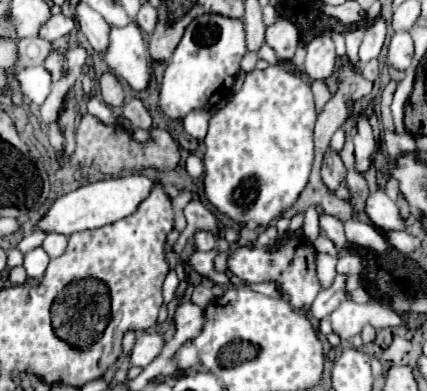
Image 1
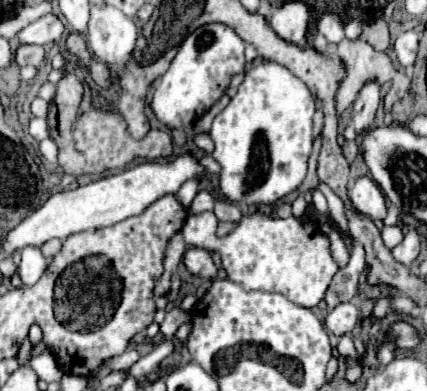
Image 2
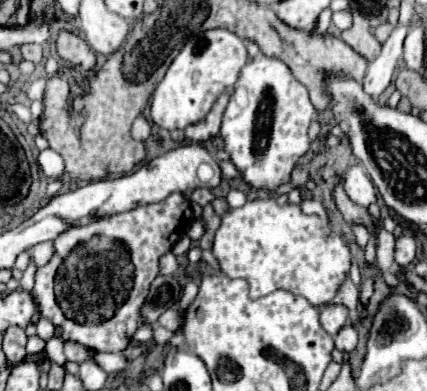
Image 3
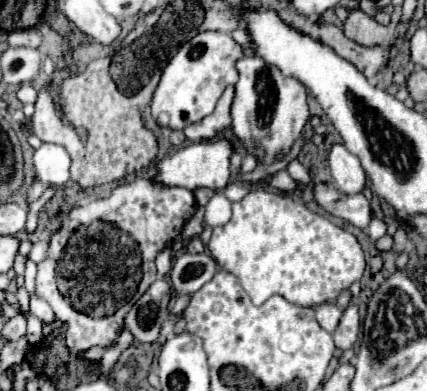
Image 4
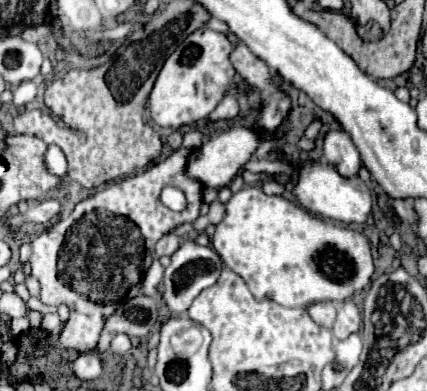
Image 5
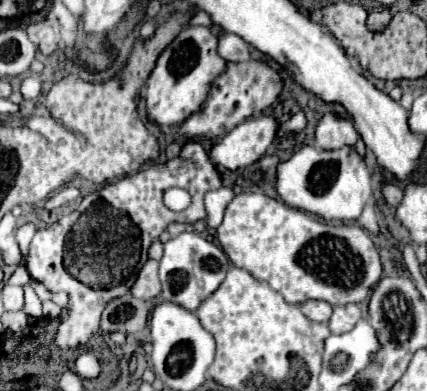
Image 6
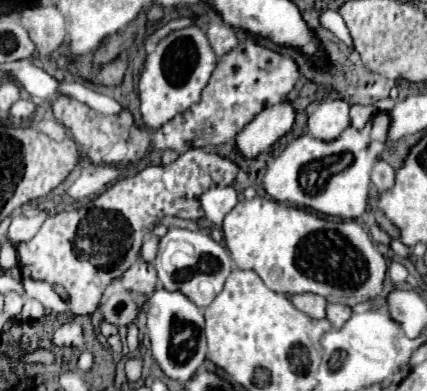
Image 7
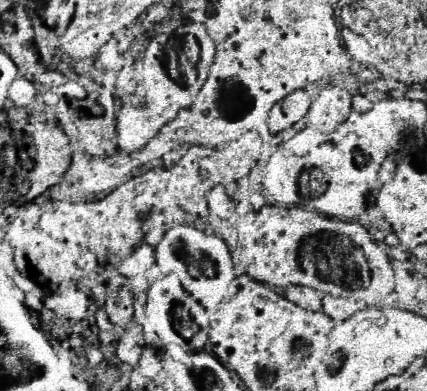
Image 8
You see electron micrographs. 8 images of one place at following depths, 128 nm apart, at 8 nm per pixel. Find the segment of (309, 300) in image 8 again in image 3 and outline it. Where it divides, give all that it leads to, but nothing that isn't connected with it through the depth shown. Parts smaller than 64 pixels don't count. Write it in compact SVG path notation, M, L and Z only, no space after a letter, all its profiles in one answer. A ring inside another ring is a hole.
M326 304L320 310L320 324L328 334L336 334L348 322L348 310L340 304Z

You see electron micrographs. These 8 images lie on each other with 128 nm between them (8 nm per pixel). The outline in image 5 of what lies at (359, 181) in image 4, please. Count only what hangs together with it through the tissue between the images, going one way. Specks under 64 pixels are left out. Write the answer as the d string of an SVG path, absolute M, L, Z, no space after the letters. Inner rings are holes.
M328 130L324 136L324 162L336 164L338 172L344 178L358 174L360 168L360 154L344 130Z

